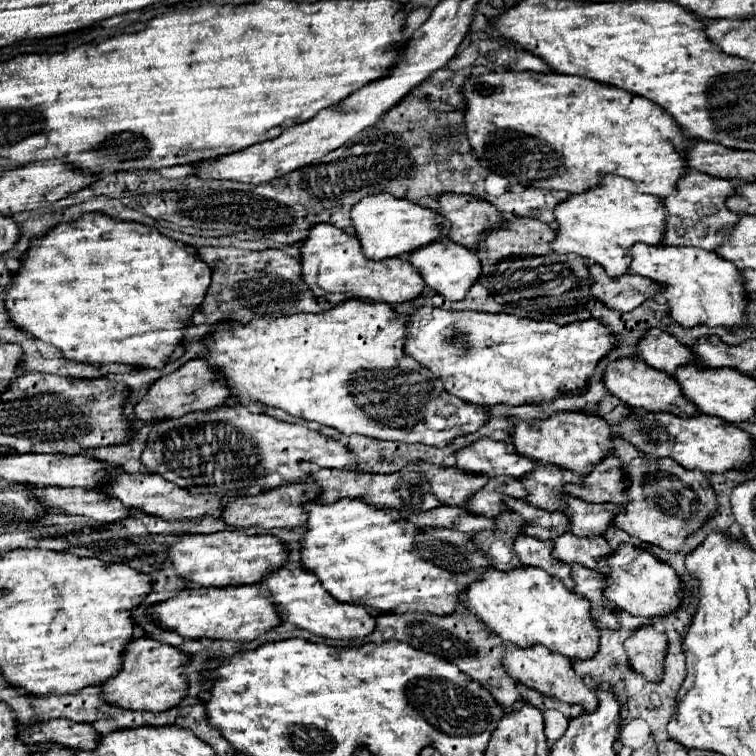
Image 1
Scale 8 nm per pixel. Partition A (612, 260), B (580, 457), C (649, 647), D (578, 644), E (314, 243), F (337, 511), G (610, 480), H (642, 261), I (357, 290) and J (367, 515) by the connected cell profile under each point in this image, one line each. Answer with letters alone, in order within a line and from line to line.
A
B
C
D
E I
F J
G
H

